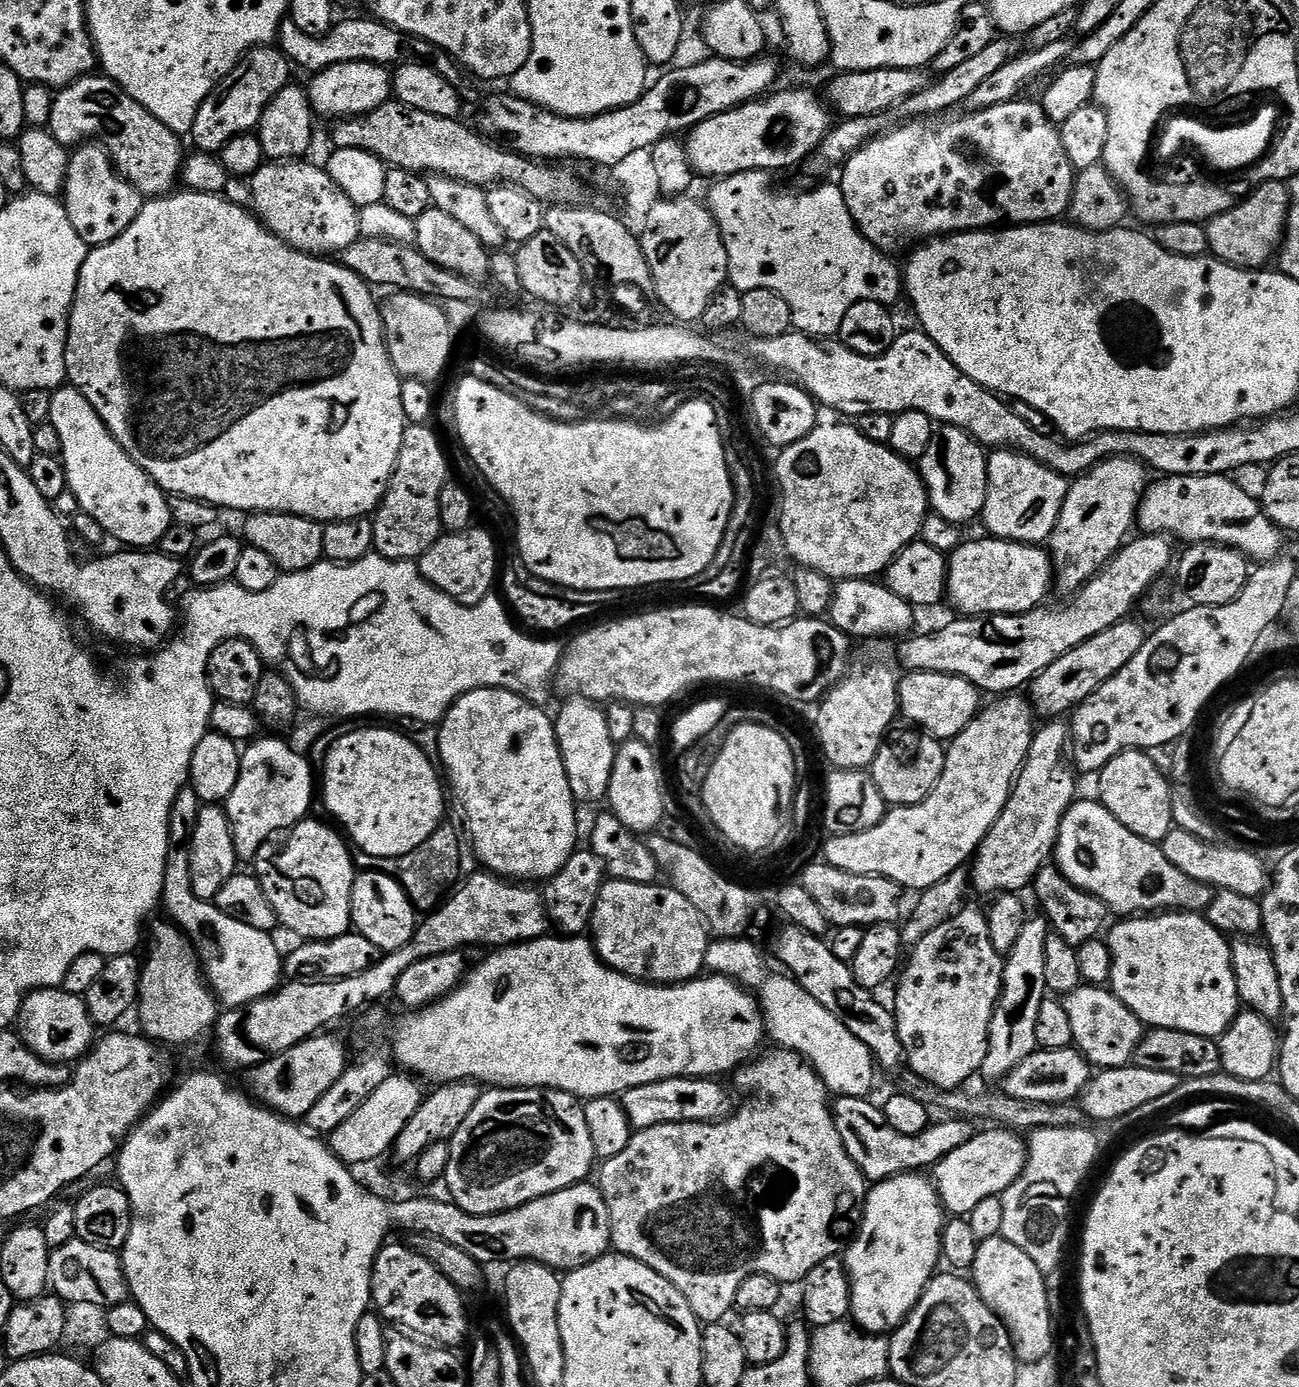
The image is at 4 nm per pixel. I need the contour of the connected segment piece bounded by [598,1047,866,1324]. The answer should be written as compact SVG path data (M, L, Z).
M777 1047L769 1056L760 1054L751 1062L739 1069L740 1084L748 1092L756 1095L756 1100L748 1100L744 1105L722 1120L703 1124L702 1122L686 1122L685 1124L659 1124L653 1128L641 1128L629 1138L629 1144L620 1154L605 1159L599 1165L598 1187L606 1202L606 1210L610 1218L612 1231L611 1247L619 1255L629 1256L662 1274L666 1282L670 1282L690 1302L690 1310L694 1310L697 1320L704 1324L719 1324L725 1319L728 1311L733 1311L738 1286L750 1278L750 1274L766 1274L779 1280L781 1285L795 1285L803 1281L804 1275L818 1262L828 1256L837 1255L836 1240L828 1227L836 1216L836 1203L840 1196L853 1196L856 1202L863 1201L866 1195L866 1181L860 1168L850 1158L850 1154L842 1146L842 1134L836 1129L836 1119L830 1107L830 1093L820 1080L812 1065L803 1060L797 1052L789 1052L787 1048Z

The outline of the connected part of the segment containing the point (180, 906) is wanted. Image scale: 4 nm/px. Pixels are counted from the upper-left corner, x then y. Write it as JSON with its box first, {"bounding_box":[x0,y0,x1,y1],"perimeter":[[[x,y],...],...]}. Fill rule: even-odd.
{"bounding_box":[162,786,282,1009],"perimeter":[[[185,786],[174,798],[174,806],[170,806],[170,842],[166,858],[166,874],[164,875],[164,895],[162,908],[169,912],[177,928],[183,930],[192,941],[206,977],[206,983],[214,993],[217,1001],[225,1009],[240,1008],[263,996],[270,996],[282,984],[282,952],[276,949],[273,937],[262,930],[254,930],[246,922],[238,922],[238,918],[230,918],[230,914],[222,914],[215,903],[198,898],[194,894],[190,882],[188,841],[192,839],[192,823],[198,818],[202,801],[190,786]]]}

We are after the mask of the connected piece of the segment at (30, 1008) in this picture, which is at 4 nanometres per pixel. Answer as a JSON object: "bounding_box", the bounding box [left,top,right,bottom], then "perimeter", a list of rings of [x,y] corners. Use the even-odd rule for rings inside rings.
{"bounding_box":[18,988,94,1064],"perimeter":[[[40,988],[24,997],[18,1017],[18,1034],[34,1054],[52,1064],[79,1061],[94,1043],[94,1025],[88,1017],[83,999],[59,988]]]}

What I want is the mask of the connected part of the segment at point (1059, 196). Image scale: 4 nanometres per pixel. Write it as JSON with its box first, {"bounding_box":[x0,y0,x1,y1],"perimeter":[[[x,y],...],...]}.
{"bounding_box":[838,98,1076,254],"perimeter":[[[1017,98],[1002,106],[990,106],[981,112],[969,111],[968,116],[960,116],[957,120],[950,121],[949,124],[936,125],[937,121],[932,118],[909,120],[893,127],[883,136],[876,137],[869,144],[863,144],[850,159],[844,161],[842,165],[844,173],[838,177],[840,189],[846,198],[846,206],[862,235],[881,252],[896,254],[899,248],[904,248],[907,244],[915,245],[917,242],[927,242],[933,238],[951,236],[958,232],[992,230],[1005,222],[1012,226],[1019,226],[1059,221],[1067,213],[1068,203],[1072,201],[1072,187],[1076,181],[1076,172],[1070,158],[1066,158],[1066,150],[1062,150],[1059,127],[1044,115],[1044,109],[1039,103],[1032,101],[1031,104],[1030,101],[1024,99]]]}

